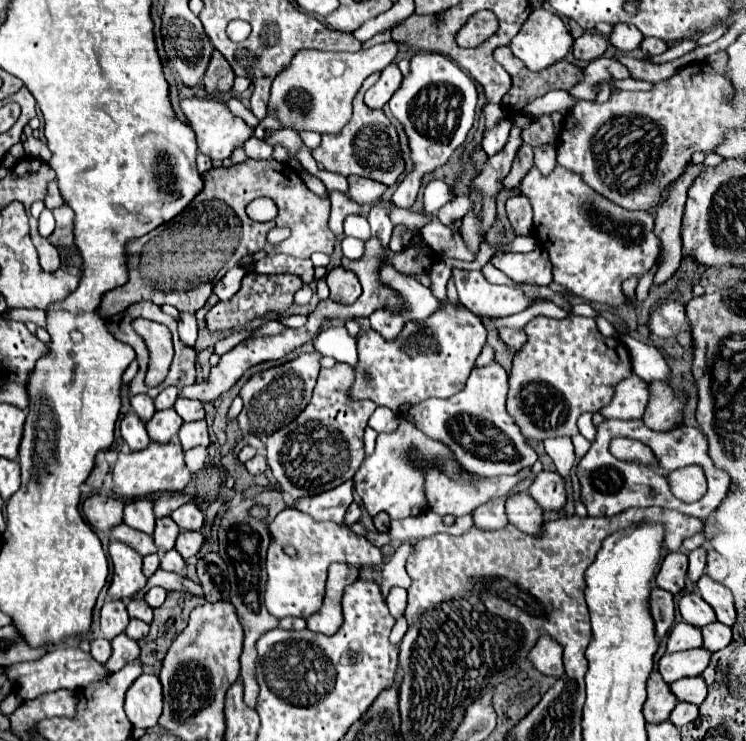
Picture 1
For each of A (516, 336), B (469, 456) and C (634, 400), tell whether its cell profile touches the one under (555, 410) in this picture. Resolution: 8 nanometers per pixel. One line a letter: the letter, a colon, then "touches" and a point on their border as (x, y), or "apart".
A: touches (524, 342)
B: touches (512, 415)
C: touches (614, 391)

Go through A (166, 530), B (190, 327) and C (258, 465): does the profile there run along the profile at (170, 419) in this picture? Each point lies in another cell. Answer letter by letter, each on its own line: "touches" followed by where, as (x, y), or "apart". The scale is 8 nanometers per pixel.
A: apart
B: apart
C: apart

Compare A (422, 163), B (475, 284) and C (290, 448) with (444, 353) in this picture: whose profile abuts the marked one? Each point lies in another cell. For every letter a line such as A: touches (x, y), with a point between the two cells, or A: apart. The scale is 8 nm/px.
A: apart
B: touches (470, 311)
C: touches (358, 399)

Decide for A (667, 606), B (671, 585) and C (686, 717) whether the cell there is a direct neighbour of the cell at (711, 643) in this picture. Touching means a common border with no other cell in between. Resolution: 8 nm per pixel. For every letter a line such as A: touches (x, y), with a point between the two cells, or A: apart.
A: apart
B: apart
C: apart

